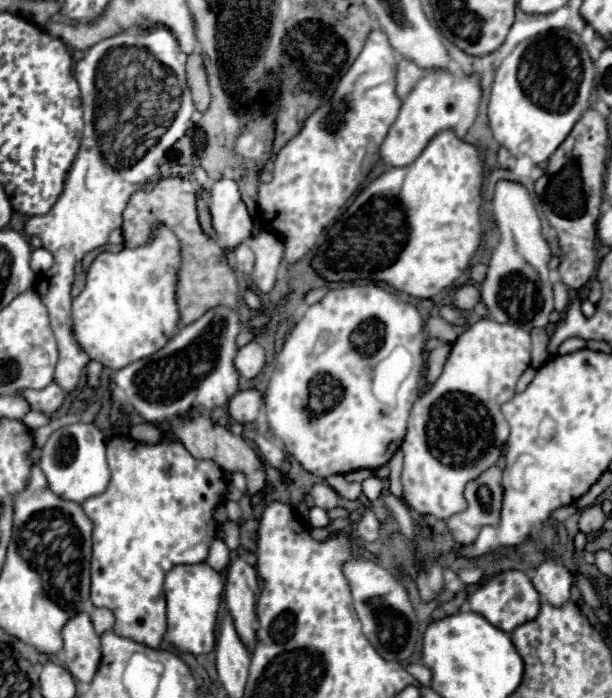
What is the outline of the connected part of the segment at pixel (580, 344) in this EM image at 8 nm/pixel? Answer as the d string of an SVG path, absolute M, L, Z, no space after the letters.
M569 338L569 340L565 340L561 346L559 346L559 354L569 354L569 352L577 352L577 350L581 350L581 348L585 348L587 346L587 342L583 340L583 338Z

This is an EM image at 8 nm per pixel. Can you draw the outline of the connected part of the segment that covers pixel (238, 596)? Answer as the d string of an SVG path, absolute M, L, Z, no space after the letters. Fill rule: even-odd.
M235 558L227 570L227 584L225 584L225 602L227 602L227 610L229 616L235 624L237 636L241 638L241 642L247 646L249 652L255 650L257 638L255 638L255 622L257 622L257 612L255 612L255 592L253 588L257 588L257 572L253 566L249 566L245 560Z

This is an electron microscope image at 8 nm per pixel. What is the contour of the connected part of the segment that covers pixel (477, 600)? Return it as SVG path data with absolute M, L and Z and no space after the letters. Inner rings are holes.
M509 570L503 574L497 574L493 578L487 578L469 598L471 610L485 616L491 624L501 628L503 632L515 630L519 624L525 624L533 620L539 612L539 594L535 592L531 580L519 572L519 570Z

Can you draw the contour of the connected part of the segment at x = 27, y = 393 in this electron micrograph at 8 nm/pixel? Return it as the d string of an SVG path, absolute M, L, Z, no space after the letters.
M51 382L43 390L21 390L17 394L23 396L29 402L31 408L41 410L47 416L51 416L63 404L63 400L65 400L65 392L55 382Z

